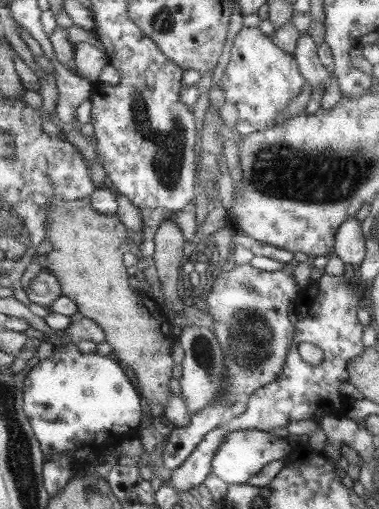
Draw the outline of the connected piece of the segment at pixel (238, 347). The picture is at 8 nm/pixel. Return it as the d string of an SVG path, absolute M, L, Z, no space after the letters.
M247 264L232 266L217 274L207 295L206 306L215 318L215 327L212 330L225 352L227 387L223 397L199 411L197 415L192 415L192 421L187 427L173 429L162 454L169 469L181 467L203 438L221 426L219 420L223 419L227 409L241 401L245 395L250 398L257 390L281 378L291 347L294 346L295 325L289 319L289 312L293 309L293 299L298 297L301 290L293 276L283 270L267 272Z

